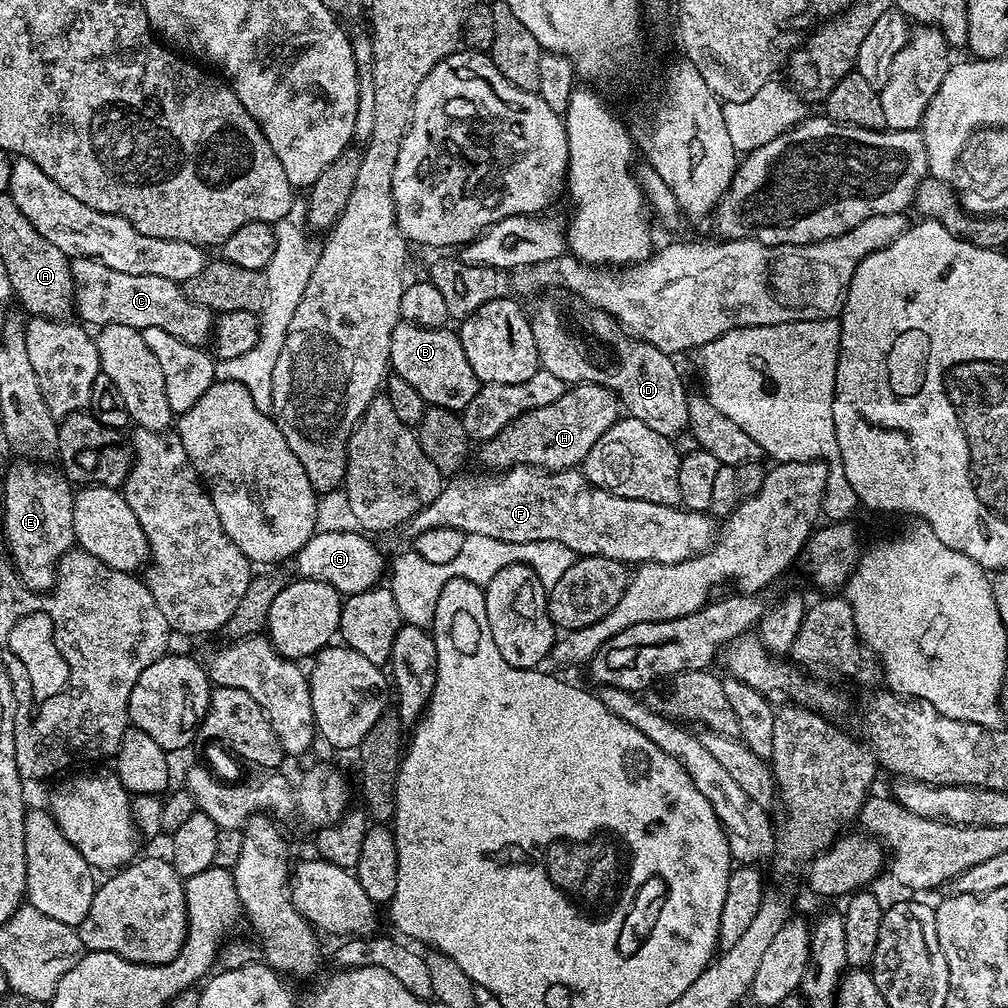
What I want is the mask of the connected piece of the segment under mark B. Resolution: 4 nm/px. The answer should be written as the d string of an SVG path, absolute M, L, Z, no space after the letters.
M398 323L390 334L390 368L395 375L406 378L414 390L433 408L462 410L482 387L462 350L462 342L451 327L423 328L413 324Z

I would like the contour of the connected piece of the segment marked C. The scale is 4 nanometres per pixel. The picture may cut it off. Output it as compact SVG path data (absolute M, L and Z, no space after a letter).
M89 256L72 260L72 280L76 284L74 312L85 325L117 324L141 330L158 326L158 330L166 330L166 334L174 334L174 338L182 338L187 344L209 343L214 313L206 306L198 306L198 302L190 302L177 281L146 274L122 274L122 270L110 270L110 266Z

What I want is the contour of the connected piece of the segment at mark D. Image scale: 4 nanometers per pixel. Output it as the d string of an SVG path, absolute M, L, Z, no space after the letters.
M544 304L537 310L536 316L531 317L534 330L534 342L538 346L538 358L540 368L545 372L554 374L566 386L574 384L597 384L606 386L615 392L620 399L623 411L627 415L638 418L638 422L646 422L650 430L669 438L676 438L688 427L688 402L690 392L684 389L684 380L676 369L676 360L667 356L665 352L659 352L654 346L650 346L644 340L638 340L630 332L624 331L620 323L613 316L599 310L589 311L588 321L581 326L580 332L572 332L570 325L564 321L564 316L552 304Z

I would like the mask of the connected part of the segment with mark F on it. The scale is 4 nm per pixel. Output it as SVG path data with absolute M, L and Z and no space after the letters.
M517 464L499 474L484 475L488 476L482 477L477 484L461 478L449 479L430 506L418 510L418 514L408 520L408 536L413 538L434 527L454 527L470 536L486 534L486 538L502 542L562 542L562 546L576 553L577 557L601 555L602 558L621 560L628 566L639 566L650 562L677 564L692 556L701 556L712 547L718 535L717 521L708 512L689 512L687 508L674 504L662 506L658 502L622 498L594 486L580 470L545 472L543 468Z

